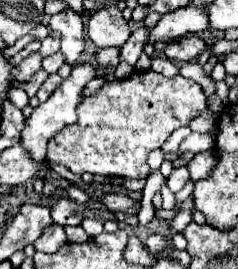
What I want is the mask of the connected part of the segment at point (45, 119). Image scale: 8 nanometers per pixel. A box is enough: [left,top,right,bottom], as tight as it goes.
[20,63,96,163]

